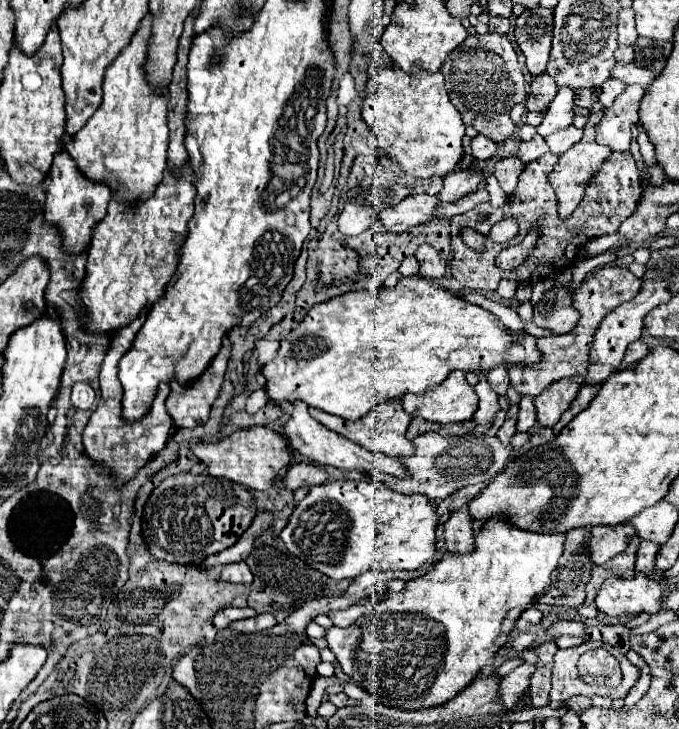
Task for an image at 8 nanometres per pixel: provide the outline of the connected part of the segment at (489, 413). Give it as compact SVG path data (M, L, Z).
M478 373L478 385L474 387L478 399L480 399L480 405L478 405L478 411L474 413L474 421L478 425L482 423L492 423L496 413L500 411L500 405L498 405L498 395L496 391L492 391L488 379L486 379L486 373Z

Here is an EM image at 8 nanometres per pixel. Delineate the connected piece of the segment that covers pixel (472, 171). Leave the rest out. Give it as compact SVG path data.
M476 167L452 171L452 175L444 177L444 187L440 191L440 203L444 205L450 201L458 201L460 197L474 193L478 189L482 177L484 177L482 171Z

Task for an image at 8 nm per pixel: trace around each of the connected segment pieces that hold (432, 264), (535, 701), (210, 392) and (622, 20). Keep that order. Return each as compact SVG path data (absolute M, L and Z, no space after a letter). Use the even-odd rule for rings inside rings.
M420 245L414 257L420 263L420 273L424 273L426 279L440 279L446 275L446 261L438 257L436 249L430 245Z
M544 665L538 667L532 675L530 691L532 691L532 707L546 707L550 703L550 677L552 671Z
M224 341L218 355L210 363L210 367L202 373L198 381L190 387L182 387L180 383L172 383L172 391L166 399L168 415L172 417L172 433L178 429L194 429L208 421L210 407L218 397L222 377L226 371L226 363L230 357L230 343Z
M622 9L618 15L618 43L624 45L634 45L638 33L634 27L634 11L632 9Z

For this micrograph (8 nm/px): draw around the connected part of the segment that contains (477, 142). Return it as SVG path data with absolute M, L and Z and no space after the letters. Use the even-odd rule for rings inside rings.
M476 135L474 139L472 139L472 157L474 157L474 161L478 159L478 161L486 161L488 157L492 157L492 153L496 151L496 143L494 141L490 141L488 137L484 137L484 135Z

